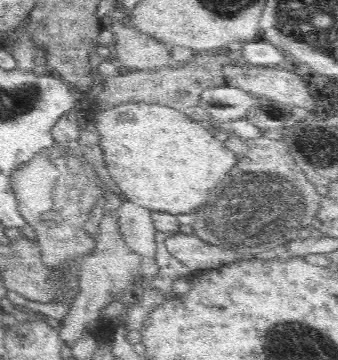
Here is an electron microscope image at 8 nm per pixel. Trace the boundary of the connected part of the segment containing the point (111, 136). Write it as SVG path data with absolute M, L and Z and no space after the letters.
M124 103L120 111L114 109L118 107L103 108L96 114L96 132L100 135L105 167L128 202L172 215L192 212L208 201L210 189L238 161L200 123L180 111L148 103Z

